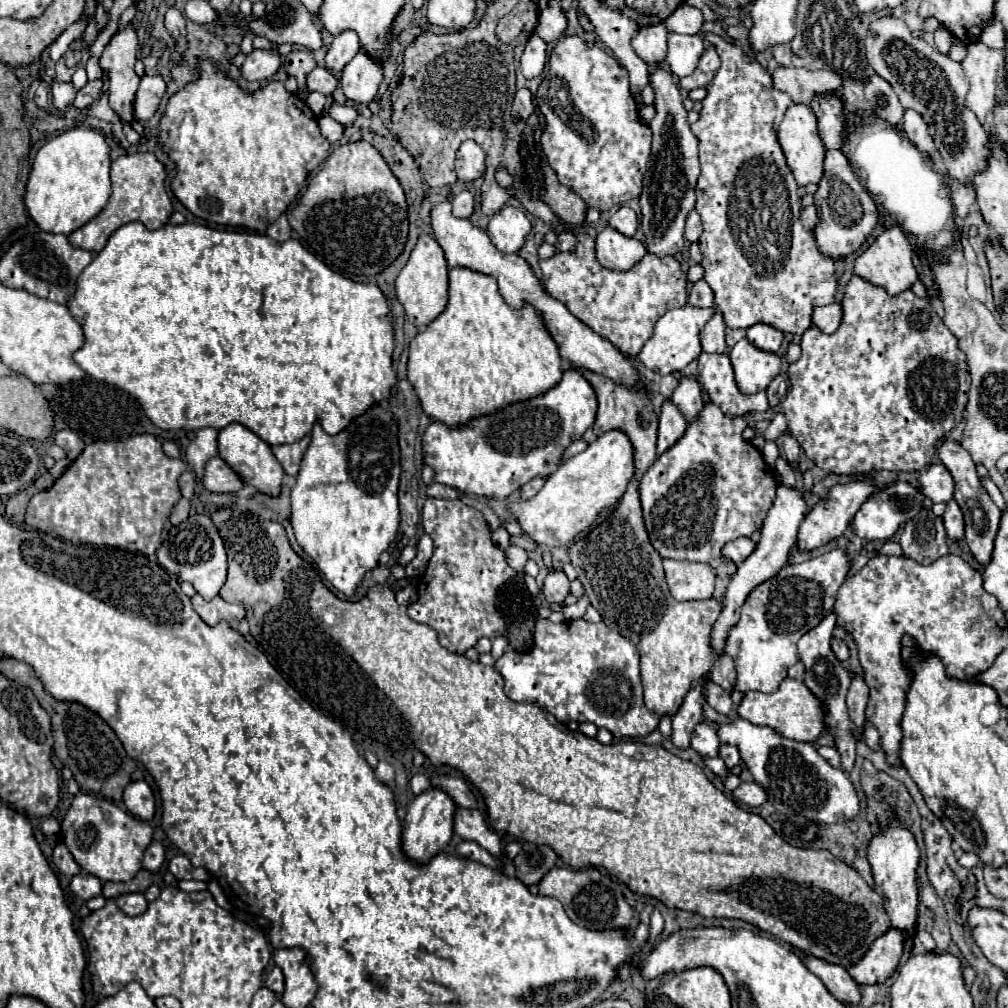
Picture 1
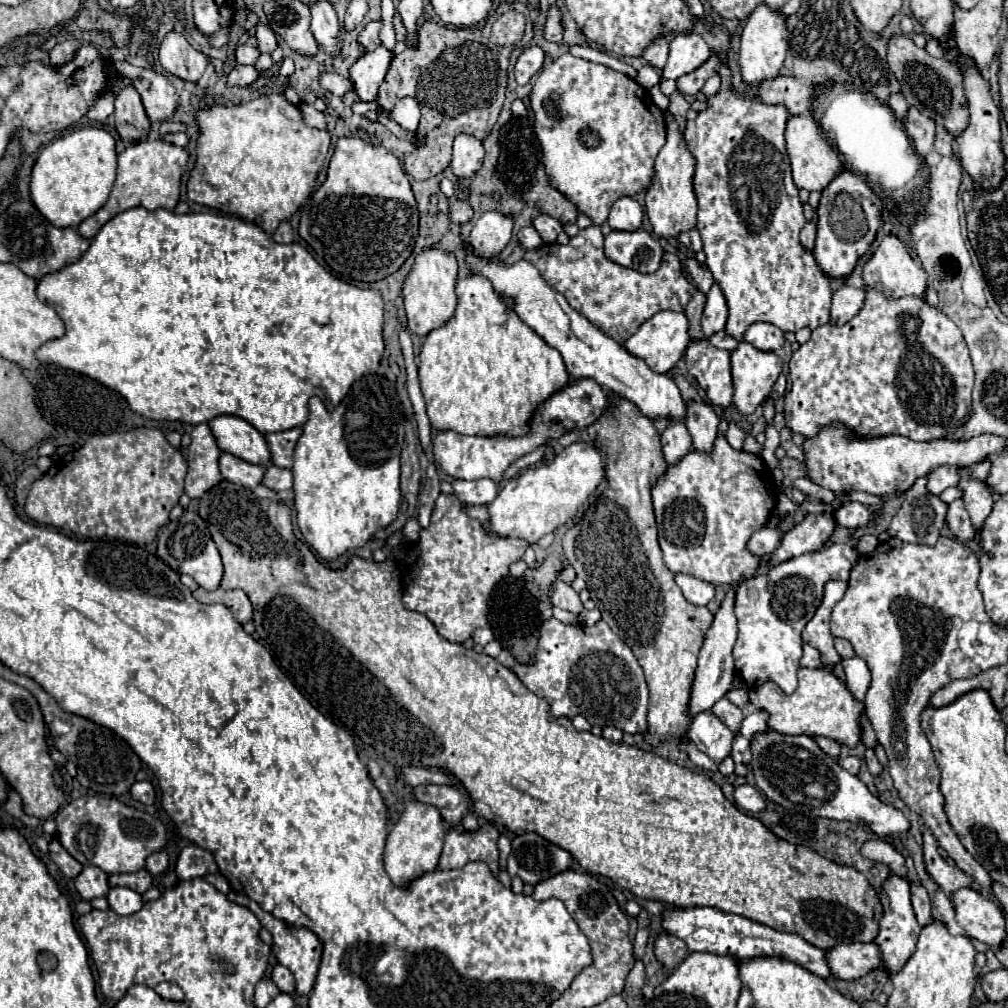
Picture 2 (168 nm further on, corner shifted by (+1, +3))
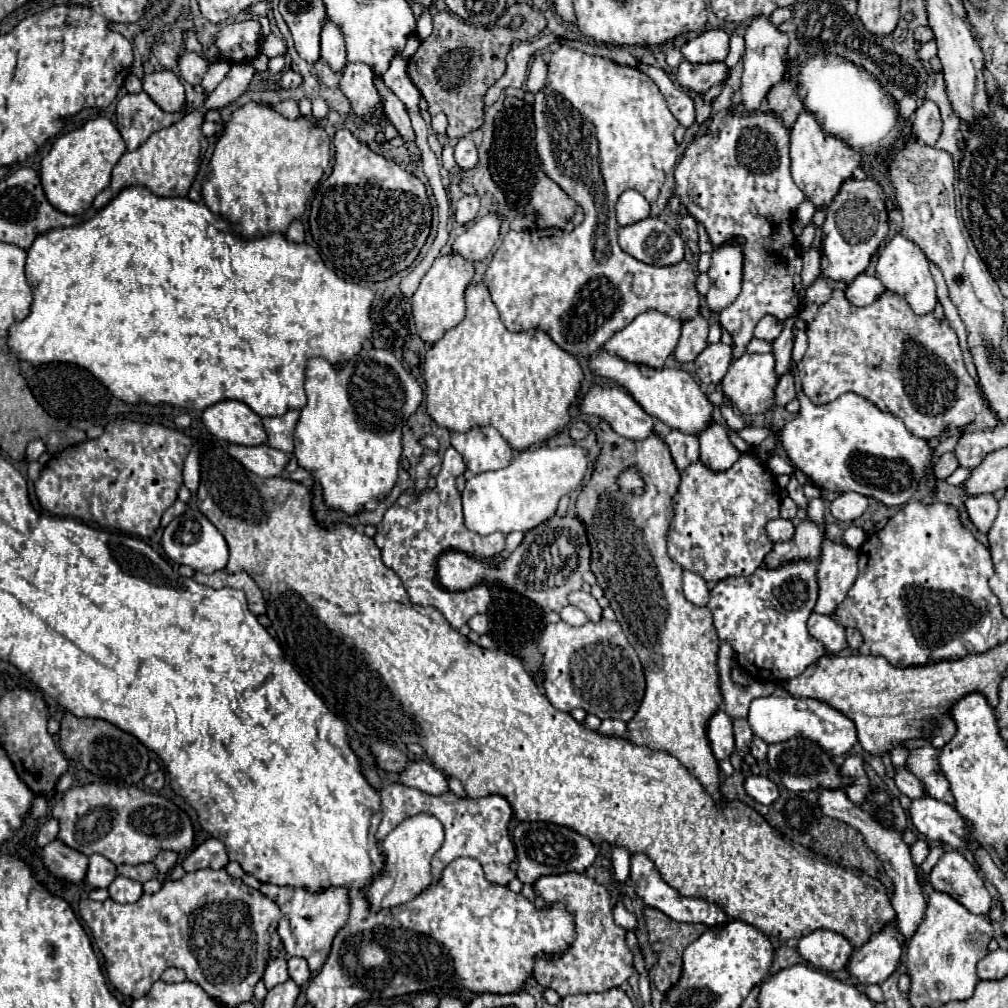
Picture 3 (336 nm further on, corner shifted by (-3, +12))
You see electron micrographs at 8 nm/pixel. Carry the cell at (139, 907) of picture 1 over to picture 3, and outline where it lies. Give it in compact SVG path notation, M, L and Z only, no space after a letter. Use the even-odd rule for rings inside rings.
M117 876L111 884L109 884L109 896L119 902L119 904L127 904L127 902L137 902L143 894L143 888L139 882L125 878L125 876Z

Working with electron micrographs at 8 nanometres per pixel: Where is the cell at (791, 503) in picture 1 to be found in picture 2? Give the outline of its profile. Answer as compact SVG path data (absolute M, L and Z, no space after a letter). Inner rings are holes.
M735 581L735 583L729 585L719 611L715 613L715 619L705 633L705 641L703 641L703 647L699 651L699 665L697 665L697 671L695 671L695 681L693 681L693 687L691 687L691 699L689 699L689 707L687 707L689 717L695 717L697 713L709 711L731 687L731 679L733 679L733 673L735 673L731 651L733 651L735 639L737 639L735 587L739 587L739 583L741 581Z

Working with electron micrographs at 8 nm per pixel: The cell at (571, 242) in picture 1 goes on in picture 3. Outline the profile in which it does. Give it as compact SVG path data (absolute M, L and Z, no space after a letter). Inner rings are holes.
M471 284L465 290L467 316L461 324L447 330L425 356L427 414L437 426L451 432L467 432L477 426L493 426L513 450L527 450L555 438L569 424L569 408L583 382L583 370L577 358L561 350L545 332L509 332L499 318L489 290L483 284Z

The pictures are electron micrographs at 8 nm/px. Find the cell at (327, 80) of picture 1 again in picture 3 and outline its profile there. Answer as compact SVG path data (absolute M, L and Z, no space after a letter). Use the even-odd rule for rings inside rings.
M347 64L341 76L341 90L349 98L353 112L367 124L383 128L387 116L375 90L375 72L367 64Z

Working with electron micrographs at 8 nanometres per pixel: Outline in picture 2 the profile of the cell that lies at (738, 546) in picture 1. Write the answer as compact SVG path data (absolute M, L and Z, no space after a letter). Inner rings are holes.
M763 527L751 535L751 539L747 541L747 551L751 551L757 557L771 555L779 547L779 539L781 539L779 529Z

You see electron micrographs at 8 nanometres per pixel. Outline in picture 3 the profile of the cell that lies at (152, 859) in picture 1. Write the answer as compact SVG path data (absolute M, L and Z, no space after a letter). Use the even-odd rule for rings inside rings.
M159 852L159 856L155 858L153 864L157 866L157 870L161 874L165 874L165 872L169 872L175 866L175 862L177 862L177 854L175 852Z

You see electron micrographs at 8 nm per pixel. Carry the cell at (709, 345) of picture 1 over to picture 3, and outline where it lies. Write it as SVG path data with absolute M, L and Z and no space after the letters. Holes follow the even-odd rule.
M727 242L711 252L709 268L711 288L707 292L707 304L713 312L729 306L741 292L743 280L743 242Z

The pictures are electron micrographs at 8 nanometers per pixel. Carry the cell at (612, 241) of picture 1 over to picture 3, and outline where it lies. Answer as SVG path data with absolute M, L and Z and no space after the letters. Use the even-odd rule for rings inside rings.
M645 218L619 230L619 246L633 258L653 266L673 266L683 260L681 236L661 218Z

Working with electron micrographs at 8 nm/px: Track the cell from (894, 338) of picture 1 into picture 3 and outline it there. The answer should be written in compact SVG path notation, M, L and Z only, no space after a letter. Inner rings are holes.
M835 290L835 292L831 294L831 298L829 298L823 306L819 306L819 312L817 312L815 320L807 326L807 336L809 336L809 348L807 348L805 356L801 358L801 362L797 364L797 370L799 370L799 380L801 380L801 386L803 386L803 392L807 394L807 398L809 398L813 404L829 404L831 400L839 398L839 396L845 394L845 392L855 392L855 394L861 394L863 398L871 400L877 408L899 416L899 418L905 422L907 430L909 430L913 436L923 438L923 440L937 438L937 436L941 436L941 434L943 434L945 430L949 430L949 428L967 426L967 424L971 424L971 422L975 420L975 416L983 410L983 400L981 400L981 396L979 396L977 390L975 390L973 378L971 378L969 372L965 370L963 354L961 354L961 348L959 348L959 342L957 342L957 334L953 332L953 328L949 326L949 322L947 322L947 320L937 320L933 314L925 314L925 316L915 314L915 312L909 308L907 300L905 300L903 296L899 296L899 294L895 294L895 292L889 292L889 290L887 290L887 292L883 292L871 306L859 308L859 306L851 304L851 302L845 298L843 292L837 292L837 290Z

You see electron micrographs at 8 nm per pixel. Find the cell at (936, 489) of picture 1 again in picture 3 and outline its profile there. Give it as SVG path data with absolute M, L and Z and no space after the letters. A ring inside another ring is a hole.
M945 452L945 454L939 456L939 460L937 460L937 464L935 464L935 476L937 476L939 480L945 480L947 476L951 476L951 474L955 472L957 466L959 466L959 462L957 462L955 454L953 454L953 452Z

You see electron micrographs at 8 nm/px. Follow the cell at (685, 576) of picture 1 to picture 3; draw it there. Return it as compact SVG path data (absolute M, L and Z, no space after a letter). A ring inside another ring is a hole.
M689 570L683 572L683 594L695 606L707 606L709 602L707 582L699 574L689 572Z

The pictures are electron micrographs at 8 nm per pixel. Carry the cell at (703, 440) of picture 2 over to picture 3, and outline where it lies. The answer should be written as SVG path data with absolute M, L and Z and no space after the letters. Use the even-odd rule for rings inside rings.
M717 422L709 424L707 430L699 434L699 444L701 444L701 462L709 470L727 470L739 460L739 450L731 444L725 428Z

